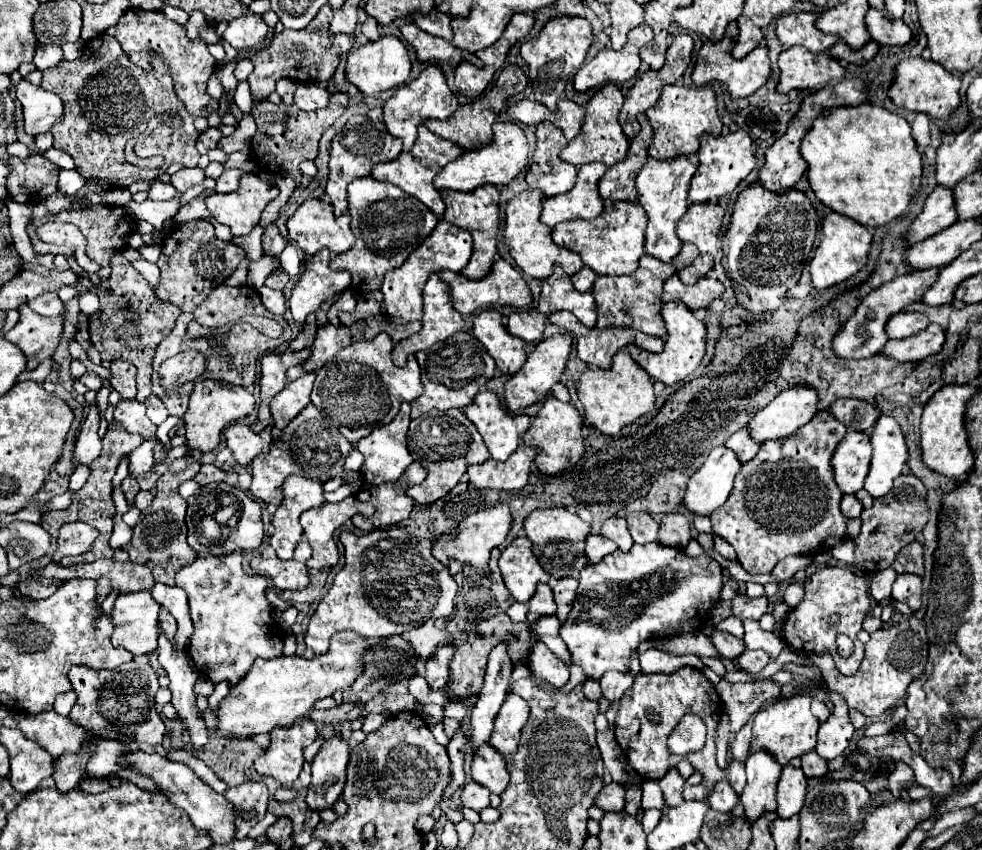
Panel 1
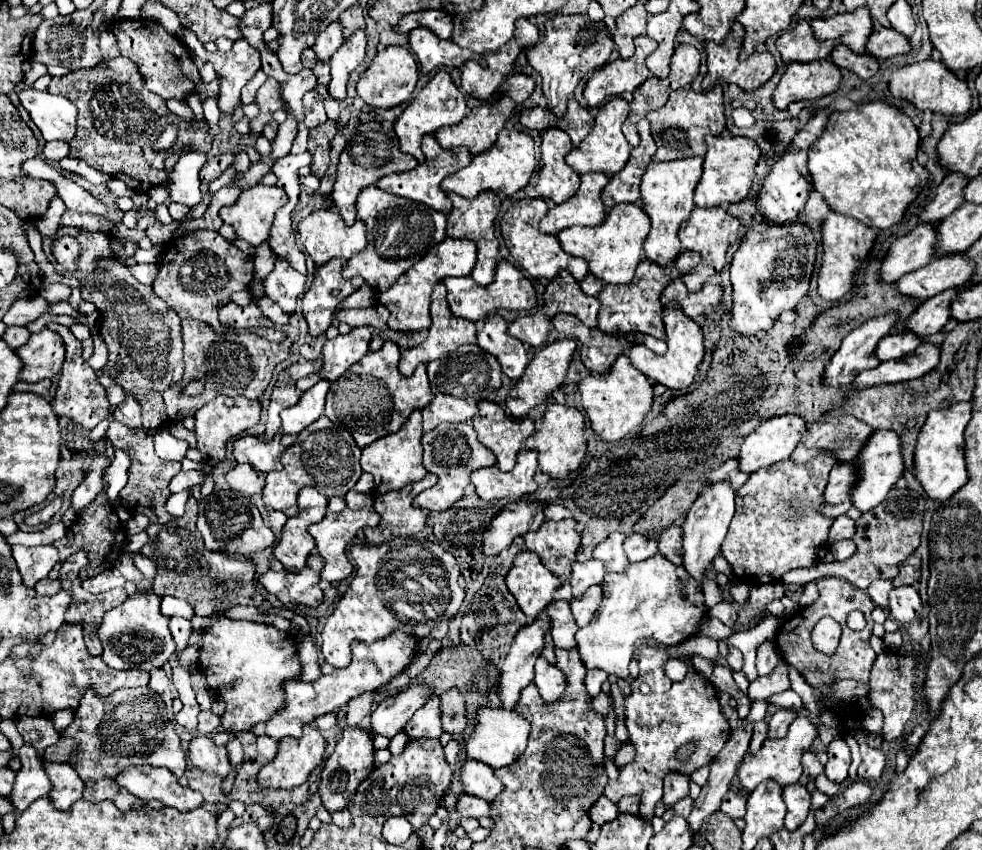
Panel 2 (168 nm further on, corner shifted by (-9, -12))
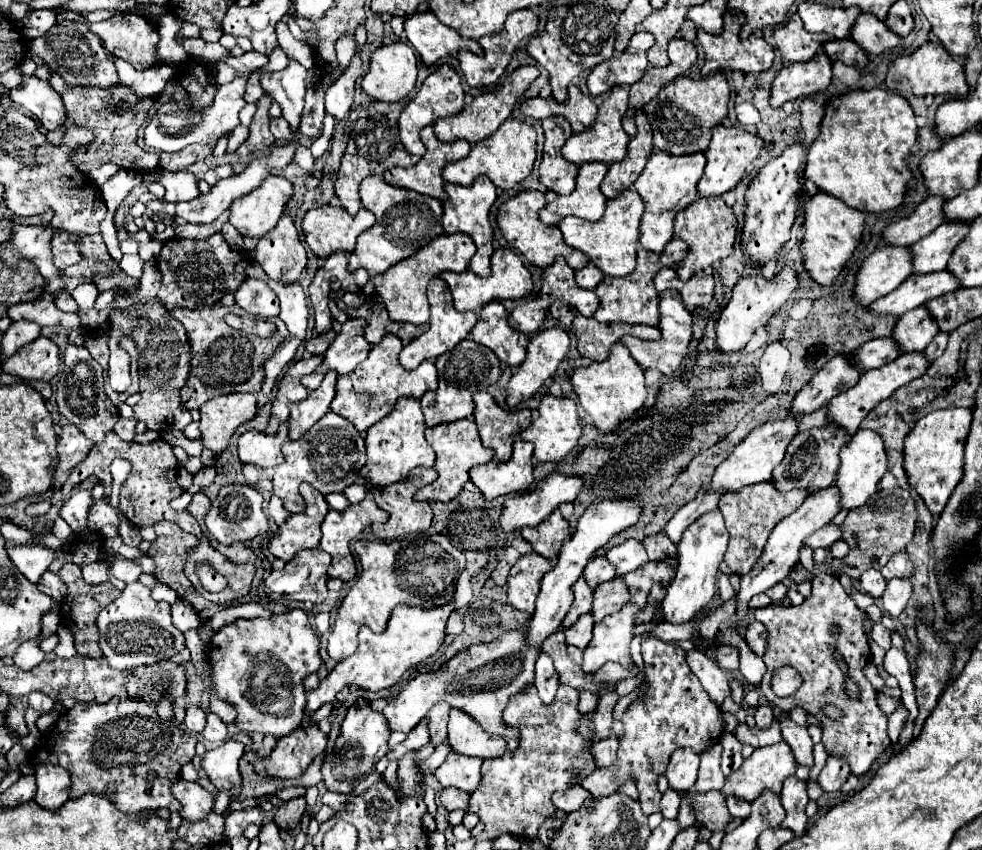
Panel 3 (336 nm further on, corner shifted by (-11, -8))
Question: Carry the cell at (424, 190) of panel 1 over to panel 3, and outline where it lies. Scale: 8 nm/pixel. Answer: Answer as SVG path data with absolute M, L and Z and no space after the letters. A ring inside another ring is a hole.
M427 126L421 130L421 140L423 144L427 146L427 154L411 168L395 168L395 170L387 170L387 174L383 176L387 184L391 186L397 186L397 188L407 188L407 190L415 190L419 194L425 194L425 196L431 196L431 198L437 198L441 202L447 202L447 192L443 190L443 178L441 178L441 170L451 164L451 162L457 162L461 158L465 158L469 154L469 142L467 140L459 140L459 142L439 142L433 134L433 128Z

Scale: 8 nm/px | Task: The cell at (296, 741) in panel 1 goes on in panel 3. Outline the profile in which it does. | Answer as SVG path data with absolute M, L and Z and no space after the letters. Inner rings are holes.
M309 722L305 726L299 726L291 734L277 740L275 750L265 756L257 770L265 770L271 778L299 778L311 760L325 752L327 748L327 736L317 728L317 724Z

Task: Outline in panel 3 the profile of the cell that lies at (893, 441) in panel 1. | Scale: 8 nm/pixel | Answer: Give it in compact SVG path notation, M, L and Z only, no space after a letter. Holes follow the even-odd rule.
M857 430L853 434L851 442L847 444L847 448L843 448L839 456L841 456L841 466L839 466L835 484L841 490L843 506L853 510L853 508L859 508L859 506L867 504L867 500L879 490L879 482L881 482L883 474L887 472L887 464L889 464L885 442L873 430Z

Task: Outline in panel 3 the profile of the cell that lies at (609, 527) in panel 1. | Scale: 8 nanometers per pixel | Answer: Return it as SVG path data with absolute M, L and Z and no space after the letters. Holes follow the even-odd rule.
M597 554L587 566L585 566L585 572L583 576L587 578L587 584L591 588L595 588L599 582L605 582L605 580L611 580L615 578L615 566L611 566L611 562L607 560L605 554Z

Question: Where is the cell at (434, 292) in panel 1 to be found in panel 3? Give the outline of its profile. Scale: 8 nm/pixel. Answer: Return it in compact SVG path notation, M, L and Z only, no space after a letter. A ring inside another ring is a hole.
M433 278L429 282L427 288L427 296L429 296L429 304L431 304L431 320L429 320L429 330L425 334L421 334L419 338L411 340L399 354L399 362L403 368L407 370L415 370L423 360L435 360L437 356L441 356L447 350L453 350L455 344L459 344L461 340L467 338L467 334L471 332L471 328L477 324L477 316L473 312L457 312L453 308L453 298L449 294L449 286L445 280L441 278Z

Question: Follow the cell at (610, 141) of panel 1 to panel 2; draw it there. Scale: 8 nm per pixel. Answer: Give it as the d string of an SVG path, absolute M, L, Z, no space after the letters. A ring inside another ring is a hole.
M621 96L617 98L611 98L607 104L603 104L603 108L597 112L595 116L595 126L593 126L593 132L579 144L575 146L565 162L577 172L577 174L587 174L587 172L603 172L607 176L613 176L615 172L623 170L625 162L629 160L629 154L631 154L631 148L629 142L625 140L623 132L621 132L621 124L627 120L627 114L629 114L629 102Z

